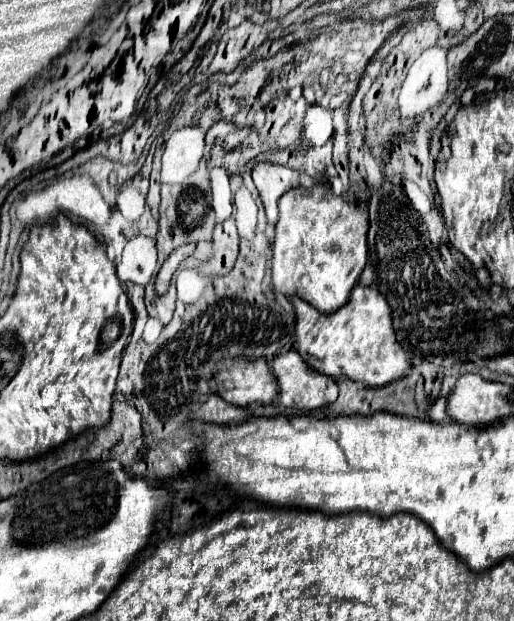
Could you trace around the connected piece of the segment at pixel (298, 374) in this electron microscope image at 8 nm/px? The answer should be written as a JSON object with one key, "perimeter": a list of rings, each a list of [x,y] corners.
{"perimeter":[[[290,350],[286,354],[280,354],[272,360],[272,372],[278,378],[278,386],[280,386],[280,394],[278,394],[278,404],[286,406],[286,408],[296,408],[296,410],[314,410],[314,408],[324,408],[328,404],[332,404],[338,396],[338,384],[336,378],[330,378],[326,374],[316,372],[314,368],[306,366],[306,360],[302,360],[302,356],[298,354],[298,350]]]}

